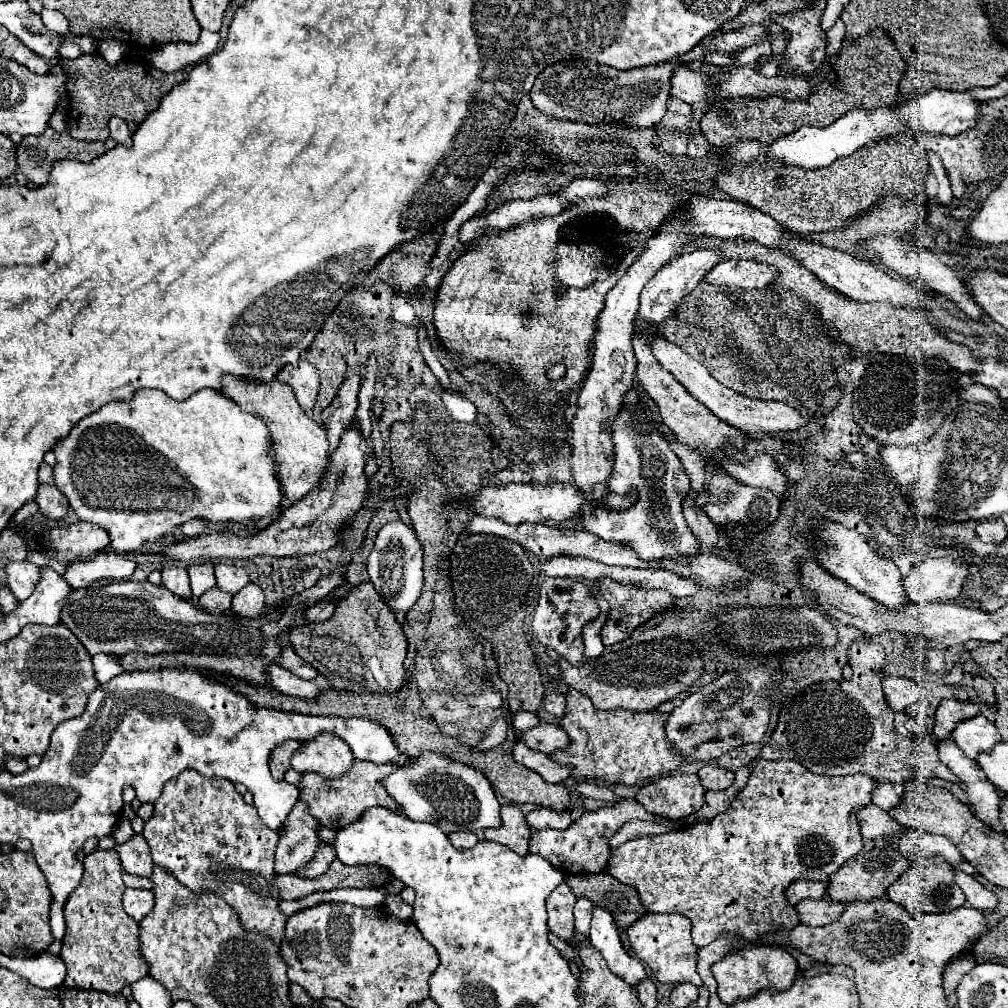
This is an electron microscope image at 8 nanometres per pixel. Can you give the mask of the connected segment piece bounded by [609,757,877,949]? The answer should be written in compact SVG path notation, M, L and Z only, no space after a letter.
M753 759L749 763L751 767L751 777L747 781L747 787L743 789L743 793L737 795L735 803L731 803L731 807L723 813L717 815L715 819L711 819L711 823L697 823L691 827L681 827L681 829L673 829L667 831L663 835L653 835L653 837L637 837L627 841L625 845L621 845L619 849L613 851L611 859L609 859L609 873L619 879L621 883L627 883L631 887L635 887L641 895L643 905L651 911L651 913L679 913L683 917L687 917L693 923L693 939L695 945L701 949L705 945L709 945L713 939L717 939L721 933L731 933L739 939L745 941L745 945L761 945L761 935L771 933L771 931L781 931L781 929L793 929L795 925L799 925L799 919L795 917L795 909L787 903L785 899L785 889L789 887L789 883L797 881L797 879L811 879L811 881L829 881L829 877L851 857L855 857L861 849L863 849L863 837L859 831L859 821L857 821L857 813L865 807L871 805L871 793L877 785L877 781L873 777L855 773L855 775L845 775L845 777L825 777L825 775L811 775L801 763L795 761L765 761L765 759Z

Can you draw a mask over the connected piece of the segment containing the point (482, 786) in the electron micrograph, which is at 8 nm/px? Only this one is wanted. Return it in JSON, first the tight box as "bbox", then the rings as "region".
{"bbox":[381,753,499,833],"region":[[[423,753],[417,759],[409,759],[395,773],[385,777],[381,785],[389,797],[397,803],[397,813],[411,821],[425,821],[437,825],[443,833],[477,831],[487,827],[499,827],[499,801],[491,783],[475,767],[447,759],[435,753]]]}

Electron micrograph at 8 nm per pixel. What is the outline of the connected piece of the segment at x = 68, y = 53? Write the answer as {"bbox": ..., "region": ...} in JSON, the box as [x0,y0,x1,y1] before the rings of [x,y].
{"bbox":[59,35,81,59],"region":[[[72,35],[66,36],[64,42],[59,48],[59,57],[66,59],[75,59],[81,55],[79,47],[74,43]]]}

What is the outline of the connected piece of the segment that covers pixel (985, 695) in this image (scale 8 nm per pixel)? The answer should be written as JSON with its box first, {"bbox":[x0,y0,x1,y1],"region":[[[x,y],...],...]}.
{"bbox":[973,677,995,705],"region":[[[975,677],[975,679],[973,679],[973,689],[977,691],[977,695],[979,695],[985,703],[989,703],[989,705],[995,703],[993,685],[991,685],[987,679],[983,679],[983,677]]]}

